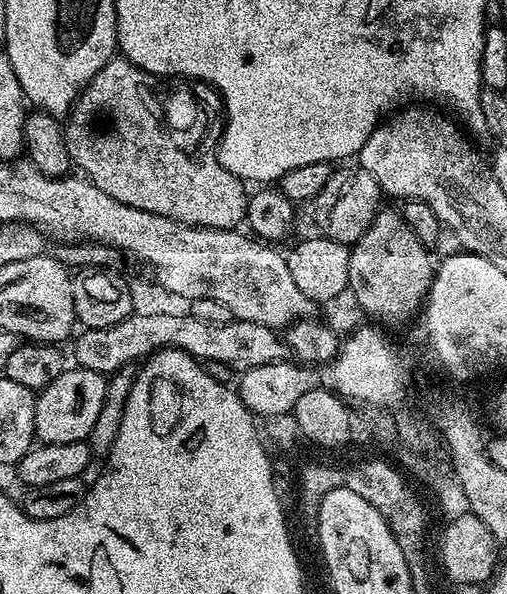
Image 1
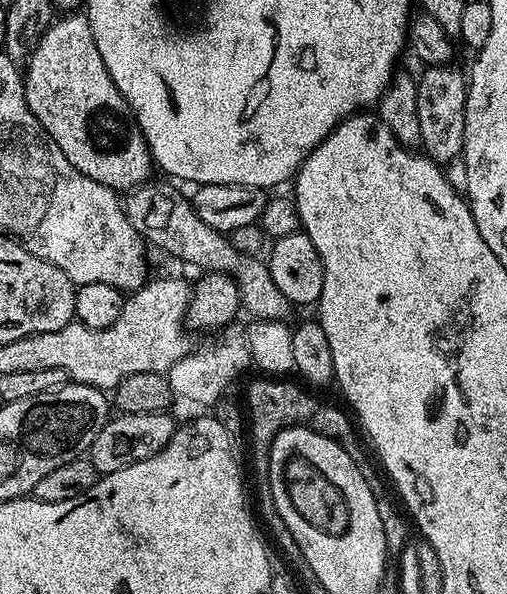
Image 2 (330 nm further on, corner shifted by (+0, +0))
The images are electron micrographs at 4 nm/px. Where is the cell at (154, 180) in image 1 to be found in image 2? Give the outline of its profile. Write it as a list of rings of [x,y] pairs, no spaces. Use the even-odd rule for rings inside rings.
[[[64,14],[42,34],[38,46],[26,61],[22,72],[24,97],[38,122],[50,134],[50,138],[66,154],[66,162],[74,166],[86,178],[94,178],[94,182],[102,182],[102,186],[110,186],[117,190],[131,190],[139,184],[149,183],[151,172],[154,172],[152,152],[148,149],[146,138],[140,132],[135,119],[130,115],[128,101],[118,90],[114,78],[110,78],[110,70],[106,70],[106,62],[94,42],[92,27],[84,14]]]

